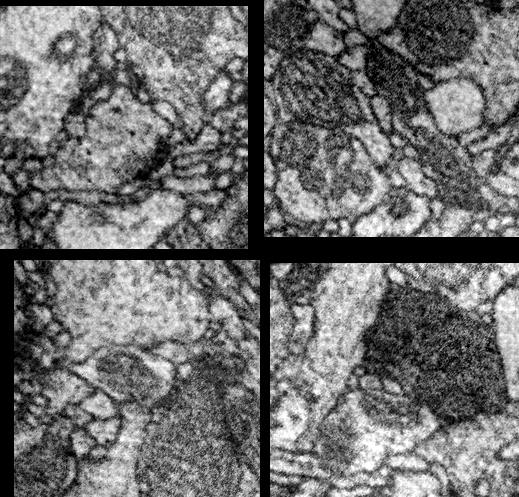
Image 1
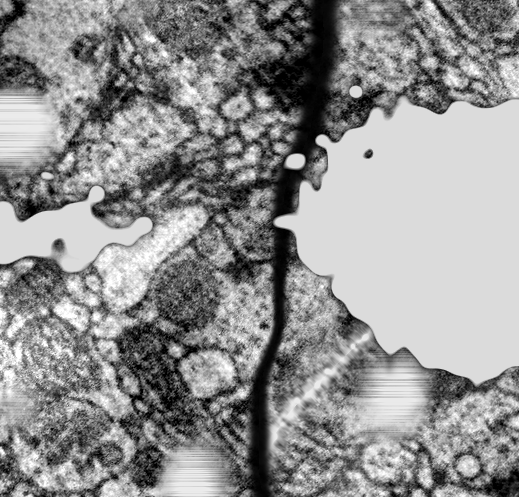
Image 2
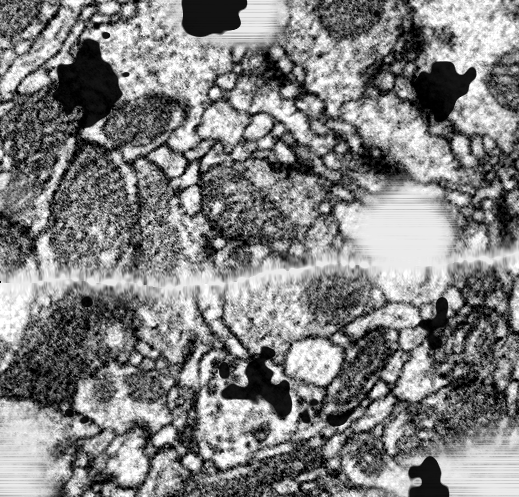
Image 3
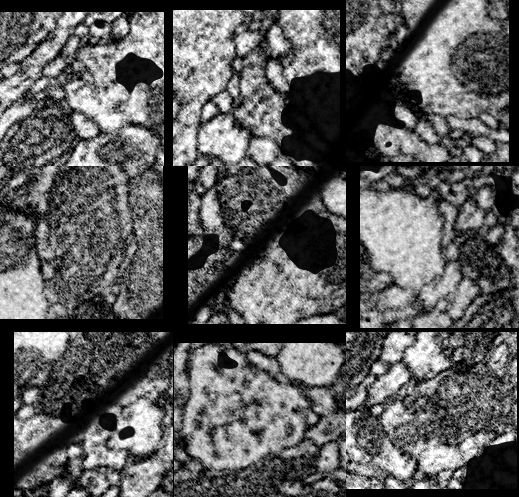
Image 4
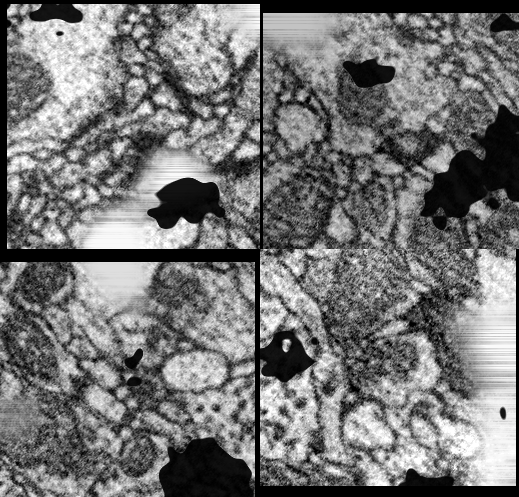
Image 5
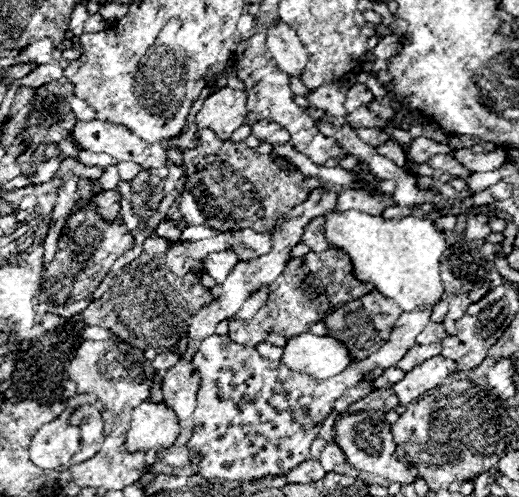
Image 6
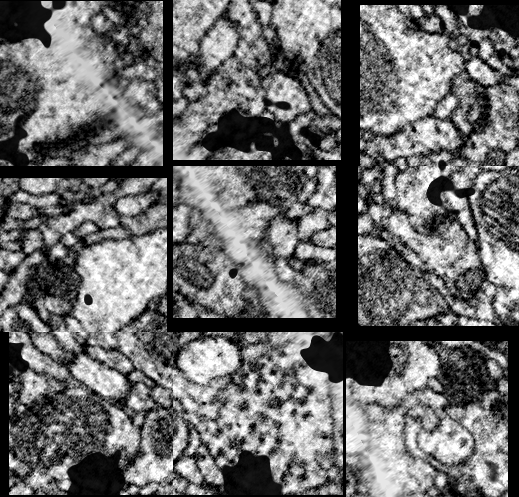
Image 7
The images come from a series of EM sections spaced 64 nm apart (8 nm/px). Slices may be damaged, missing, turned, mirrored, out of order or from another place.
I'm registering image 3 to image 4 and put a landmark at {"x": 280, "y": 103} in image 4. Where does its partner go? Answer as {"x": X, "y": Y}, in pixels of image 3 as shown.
{"x": 285, "y": 83}

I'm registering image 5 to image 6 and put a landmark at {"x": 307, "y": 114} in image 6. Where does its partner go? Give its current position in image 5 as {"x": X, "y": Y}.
{"x": 218, "y": 118}

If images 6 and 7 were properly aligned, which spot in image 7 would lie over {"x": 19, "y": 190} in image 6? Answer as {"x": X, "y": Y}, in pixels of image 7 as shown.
{"x": 505, "y": 176}

